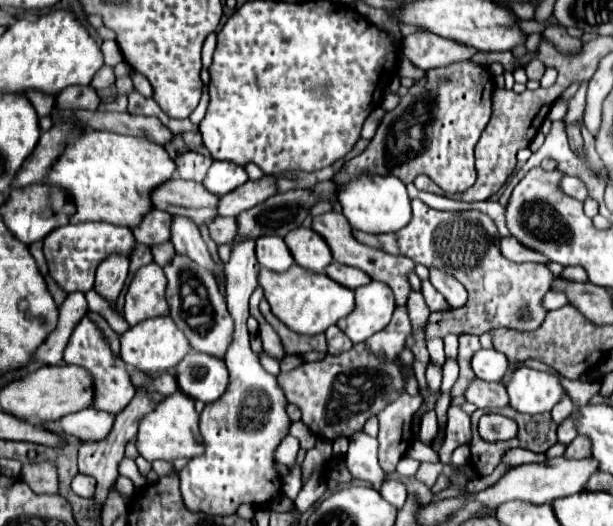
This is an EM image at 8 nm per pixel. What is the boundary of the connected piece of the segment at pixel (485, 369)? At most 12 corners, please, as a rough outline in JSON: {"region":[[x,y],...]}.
{"region":[[480,349],[472,369],[482,381],[500,381],[508,359],[496,349]]}

